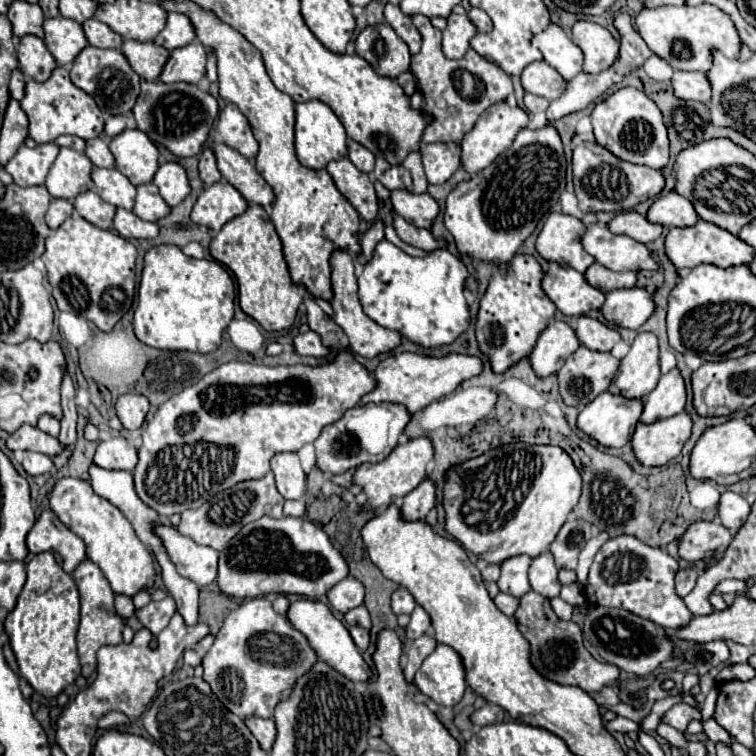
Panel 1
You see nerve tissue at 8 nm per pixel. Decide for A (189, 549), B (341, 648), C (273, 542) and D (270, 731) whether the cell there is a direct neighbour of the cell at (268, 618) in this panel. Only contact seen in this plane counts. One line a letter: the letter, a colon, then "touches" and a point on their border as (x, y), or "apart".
A: apart
B: touches (303, 635)
C: touches (256, 597)
D: touches (259, 717)

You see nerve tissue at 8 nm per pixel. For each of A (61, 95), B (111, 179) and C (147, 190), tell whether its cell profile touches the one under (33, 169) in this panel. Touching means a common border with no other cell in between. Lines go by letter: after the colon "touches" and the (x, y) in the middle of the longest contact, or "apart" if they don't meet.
A: touches (46, 142)
B: apart
C: apart

